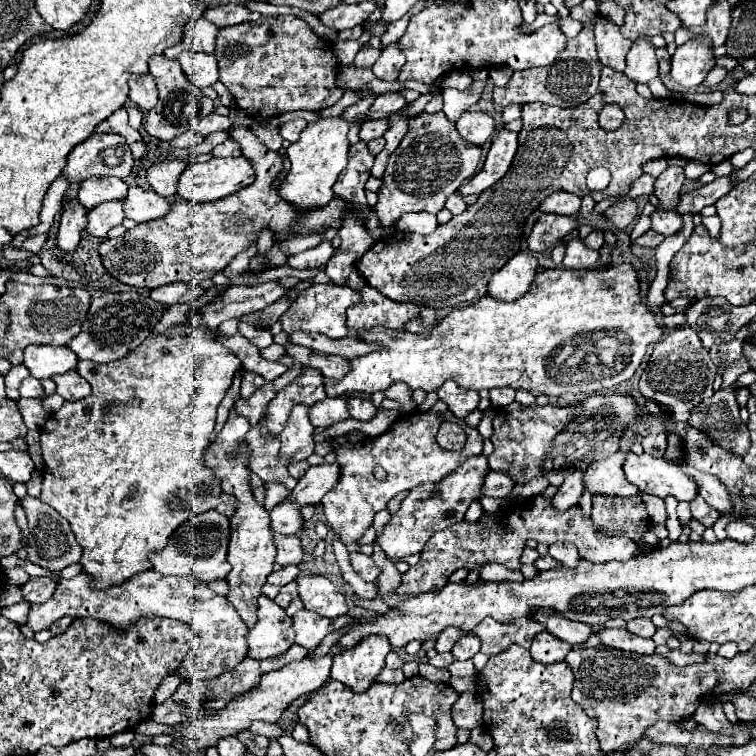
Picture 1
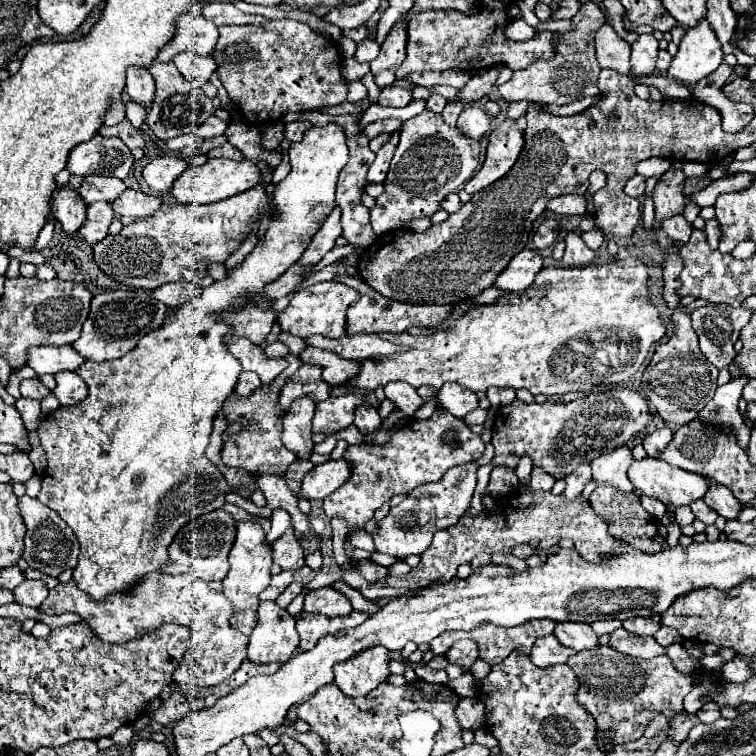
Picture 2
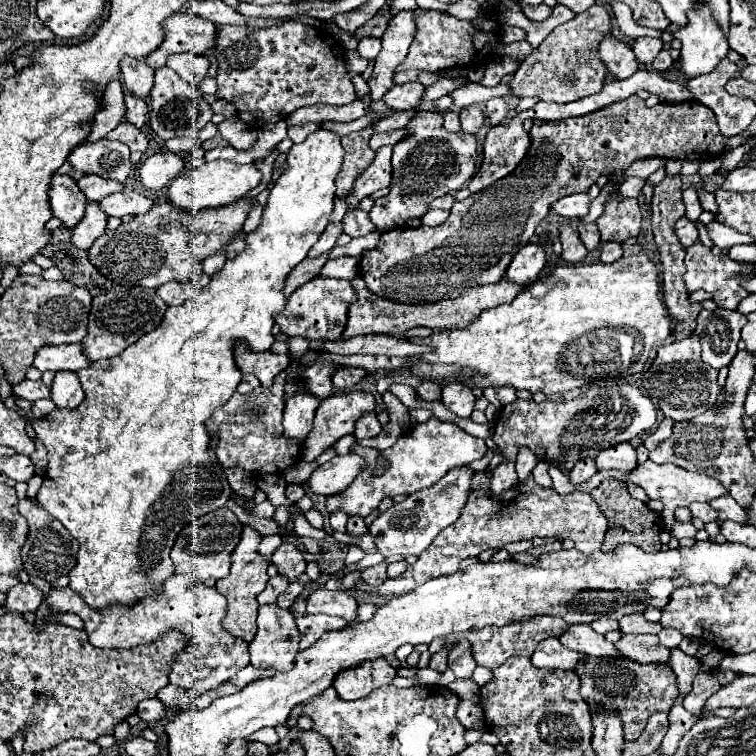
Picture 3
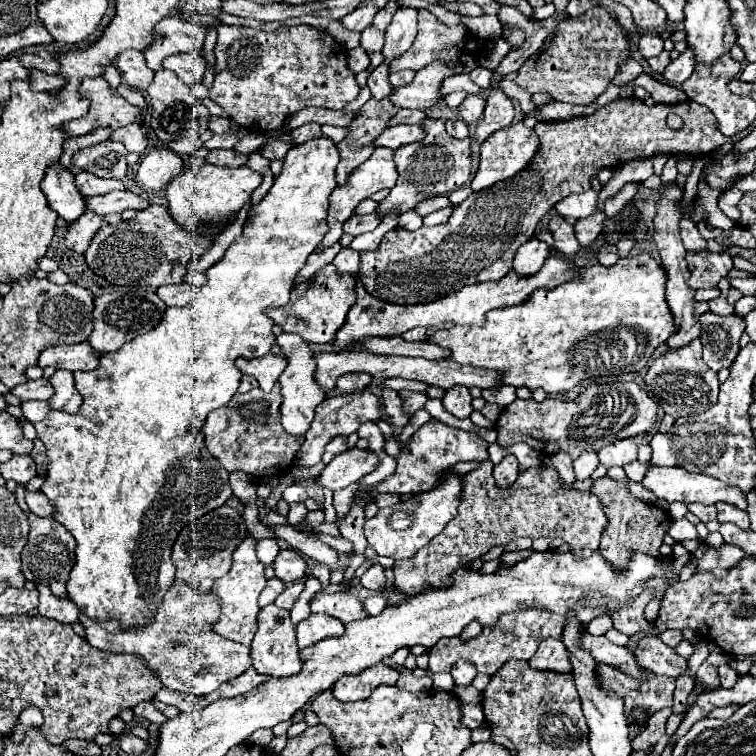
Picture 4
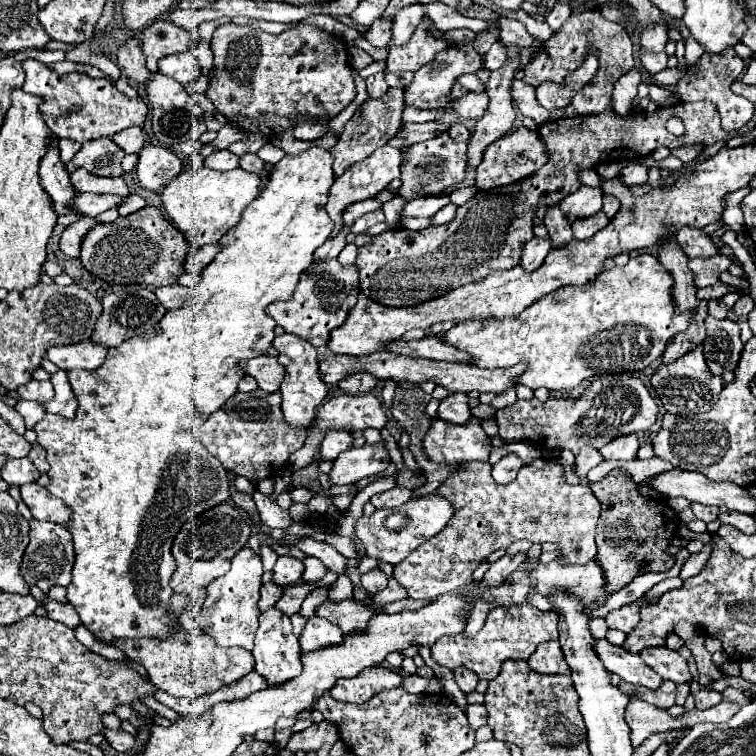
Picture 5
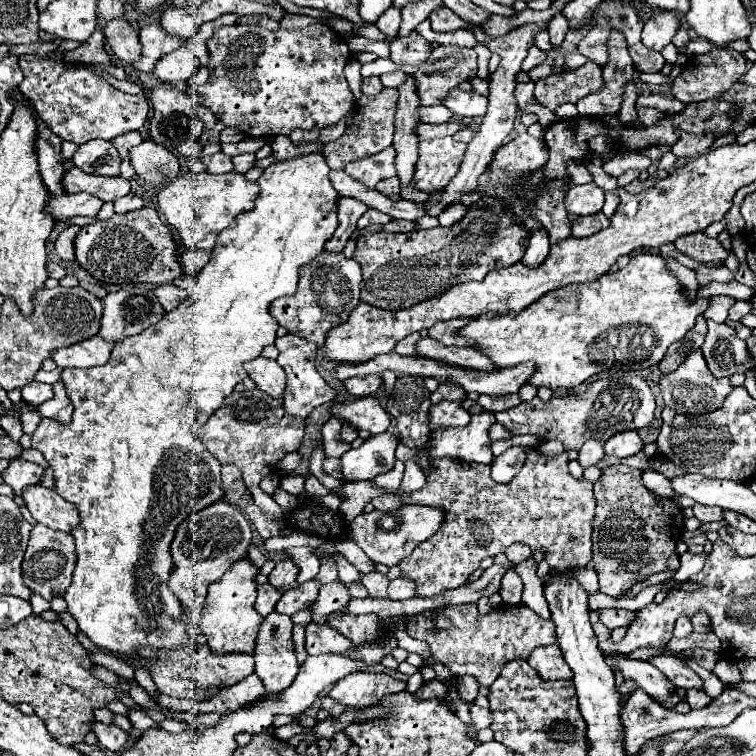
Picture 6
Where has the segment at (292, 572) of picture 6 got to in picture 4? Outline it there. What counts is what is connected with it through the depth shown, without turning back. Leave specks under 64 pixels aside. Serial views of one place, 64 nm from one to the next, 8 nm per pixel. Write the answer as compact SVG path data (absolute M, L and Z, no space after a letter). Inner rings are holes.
M286 548L278 552L276 560L272 562L272 568L280 580L284 580L286 584L292 584L306 574L308 566L306 566L306 560L296 550Z

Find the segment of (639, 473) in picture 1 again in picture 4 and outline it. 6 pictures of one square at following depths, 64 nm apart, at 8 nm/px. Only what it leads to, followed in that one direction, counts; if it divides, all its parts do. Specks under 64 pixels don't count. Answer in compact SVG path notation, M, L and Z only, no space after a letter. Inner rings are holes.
M648 466L648 472L646 476L642 478L640 482L646 490L654 492L656 498L660 500L666 500L668 504L672 502L700 502L700 504L716 504L716 502L730 502L730 504L736 504L738 508L746 510L746 496L736 488L736 486L728 486L712 476L706 476L706 474L700 474L700 472L688 472L684 468L678 468L678 466Z

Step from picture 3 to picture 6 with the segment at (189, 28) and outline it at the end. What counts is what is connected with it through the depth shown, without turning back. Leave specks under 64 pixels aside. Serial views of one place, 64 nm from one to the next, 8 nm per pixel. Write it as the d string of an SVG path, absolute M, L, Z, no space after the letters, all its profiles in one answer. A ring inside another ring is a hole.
M160 24L144 26L140 28L138 34L140 34L140 44L142 44L142 58L140 58L140 64L136 64L136 70L140 72L152 72L156 62L164 54L170 54L188 42L186 38L168 34Z

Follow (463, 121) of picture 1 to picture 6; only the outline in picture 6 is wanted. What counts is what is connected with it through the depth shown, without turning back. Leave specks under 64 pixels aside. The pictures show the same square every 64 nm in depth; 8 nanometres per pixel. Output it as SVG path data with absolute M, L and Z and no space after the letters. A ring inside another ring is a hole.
M454 88L448 94L448 100L444 100L444 106L448 106L456 116L480 118L486 114L488 100L486 100L486 96L480 96L474 92L462 92L462 90Z

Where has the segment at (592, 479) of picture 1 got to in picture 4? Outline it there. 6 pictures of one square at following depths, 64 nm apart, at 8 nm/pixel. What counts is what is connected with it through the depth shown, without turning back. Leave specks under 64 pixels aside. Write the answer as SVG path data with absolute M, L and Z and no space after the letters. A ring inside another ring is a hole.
M632 438L628 440L620 440L616 444L610 444L606 448L602 448L598 452L598 458L600 458L600 464L610 468L610 466L626 466L630 462L636 460L636 444L632 442Z

